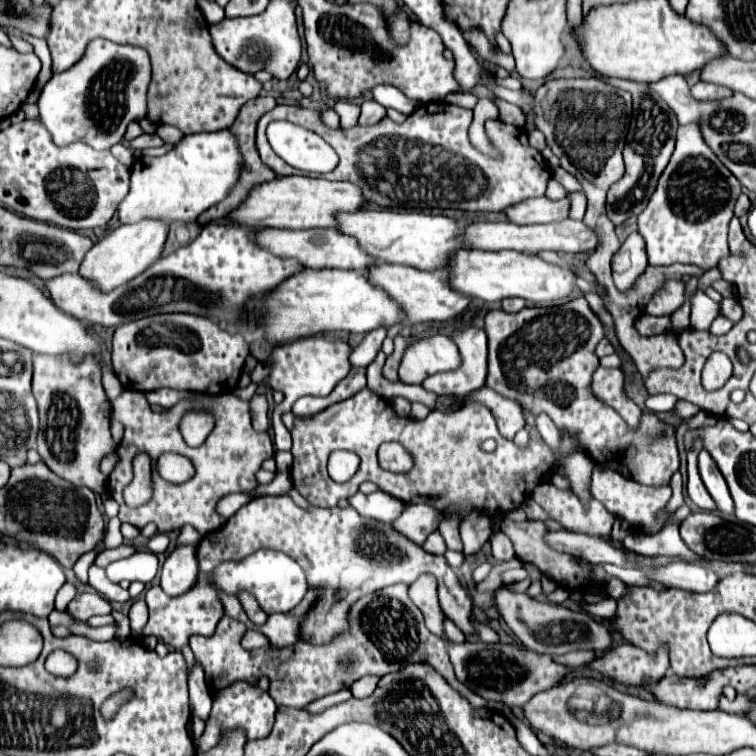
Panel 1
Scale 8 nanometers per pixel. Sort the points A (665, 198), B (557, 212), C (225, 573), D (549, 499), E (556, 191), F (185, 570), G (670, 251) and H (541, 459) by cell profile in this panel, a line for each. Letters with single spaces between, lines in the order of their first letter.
A G
B
C
D
E
F
H

